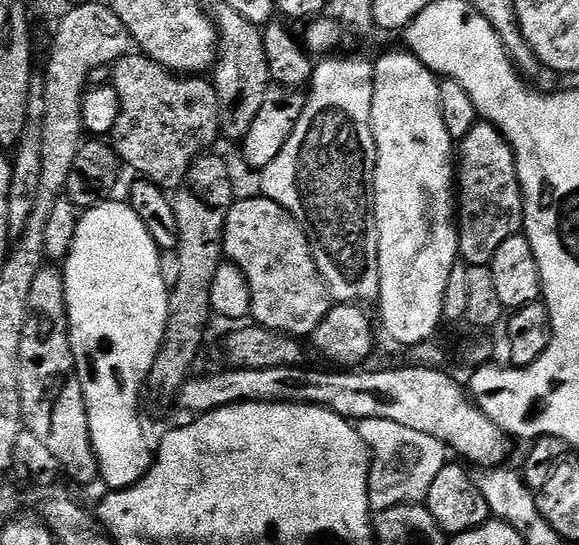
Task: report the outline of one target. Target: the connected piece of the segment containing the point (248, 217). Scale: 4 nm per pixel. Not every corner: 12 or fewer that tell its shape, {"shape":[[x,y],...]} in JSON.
{"shape":[[274,200],[233,201],[224,256],[255,325],[311,336],[328,285]]}

